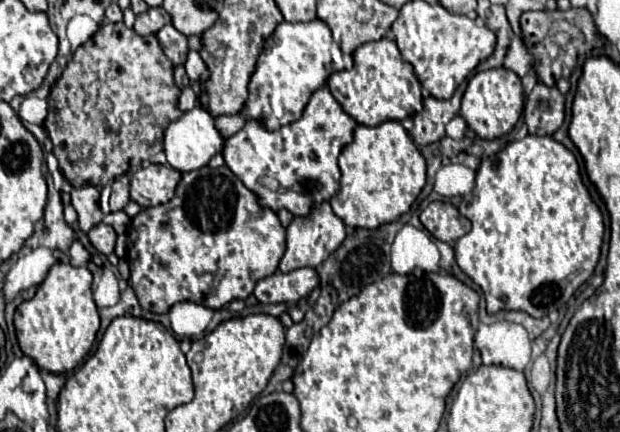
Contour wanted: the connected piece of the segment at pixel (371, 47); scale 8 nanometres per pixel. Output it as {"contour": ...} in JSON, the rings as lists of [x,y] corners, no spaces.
{"contour":[[[378,39],[360,45],[353,53],[354,65],[350,70],[336,71],[328,79],[328,89],[335,99],[362,125],[380,125],[384,121],[402,121],[423,111],[420,81],[410,63],[406,63],[392,39]]]}

